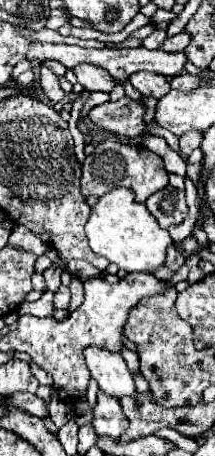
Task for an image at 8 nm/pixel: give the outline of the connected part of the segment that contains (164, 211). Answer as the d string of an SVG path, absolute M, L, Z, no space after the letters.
M166 185L166 189L160 189L154 195L150 195L146 199L146 207L164 229L168 229L174 223L182 223L182 219L188 215L184 191L174 189L172 185Z

